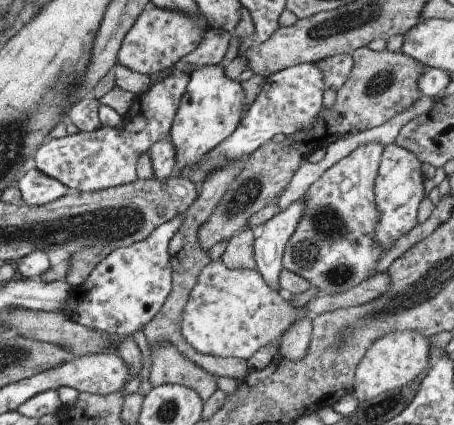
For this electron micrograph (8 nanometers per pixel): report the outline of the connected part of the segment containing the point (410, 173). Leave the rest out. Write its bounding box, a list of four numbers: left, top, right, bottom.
[374,143,424,251]

